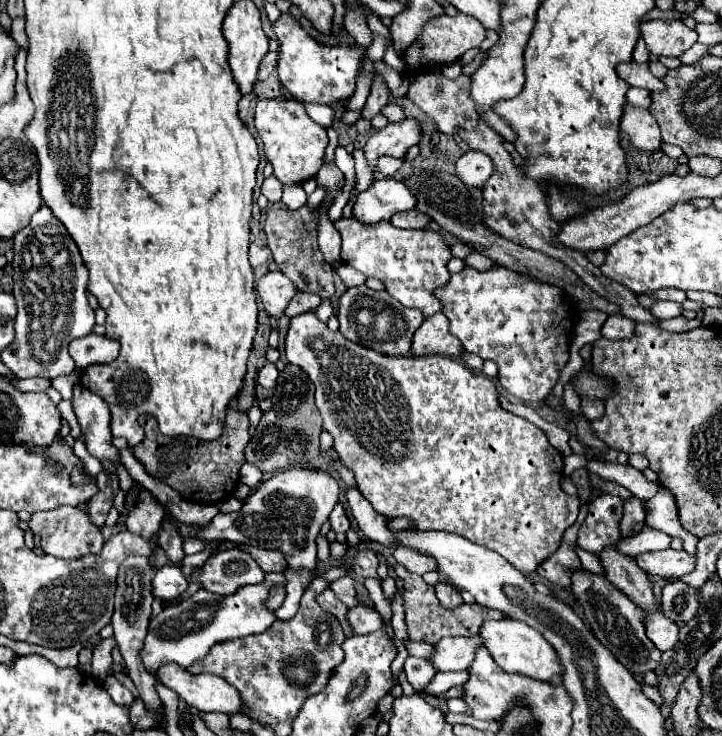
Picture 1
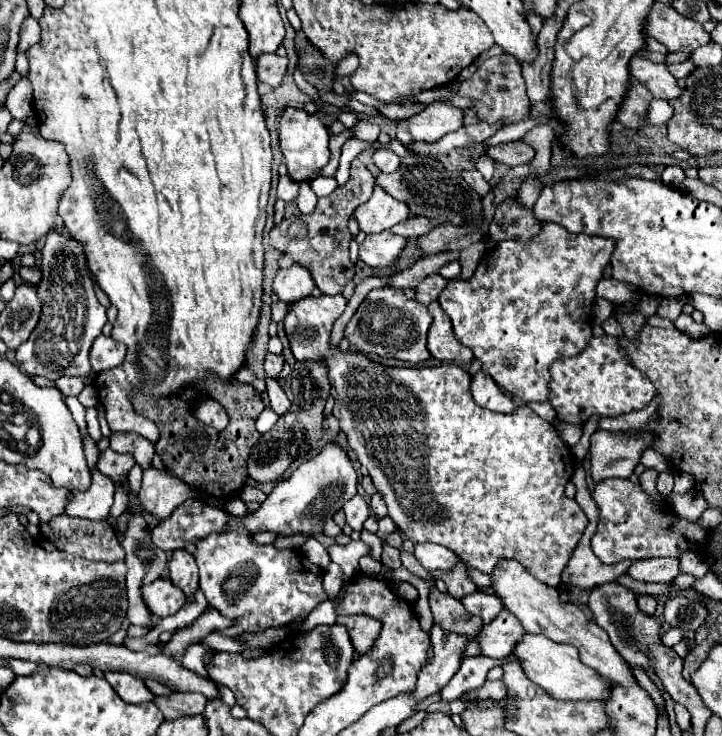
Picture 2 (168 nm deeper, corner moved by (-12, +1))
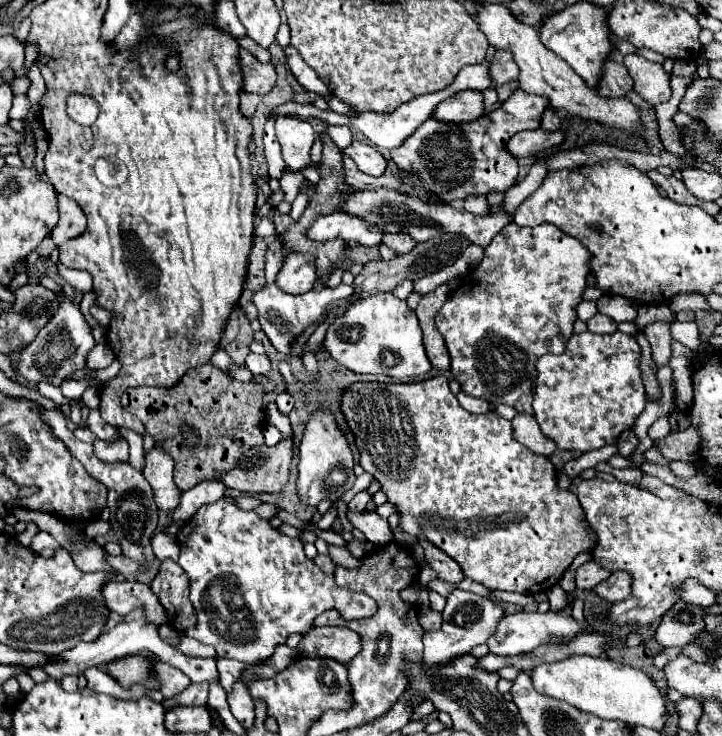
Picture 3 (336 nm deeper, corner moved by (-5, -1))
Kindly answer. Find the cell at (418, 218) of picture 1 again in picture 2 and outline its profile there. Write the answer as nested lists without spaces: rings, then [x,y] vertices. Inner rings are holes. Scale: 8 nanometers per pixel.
[[[414,216],[408,218],[396,226],[392,226],[394,234],[400,234],[404,238],[412,238],[412,236],[424,236],[430,232],[430,220],[424,216]]]

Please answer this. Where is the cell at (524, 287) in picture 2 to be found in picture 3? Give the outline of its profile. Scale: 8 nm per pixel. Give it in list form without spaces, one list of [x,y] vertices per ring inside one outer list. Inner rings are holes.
[[[515,222],[507,224],[493,240],[491,244],[485,248],[485,256],[483,260],[461,280],[459,288],[453,290],[447,298],[447,302],[443,304],[443,308],[437,312],[435,316],[435,324],[439,328],[439,332],[443,334],[445,338],[445,344],[447,344],[447,350],[451,354],[451,372],[455,374],[455,378],[459,378],[461,382],[461,390],[469,396],[475,396],[475,398],[483,398],[487,400],[489,404],[493,406],[499,406],[499,404],[509,404],[509,406],[515,406],[519,412],[527,412],[527,414],[533,414],[533,408],[531,408],[531,402],[533,402],[533,388],[535,388],[535,378],[537,378],[537,372],[535,372],[535,364],[537,360],[543,356],[543,354],[561,354],[565,352],[565,344],[569,342],[567,338],[573,334],[573,324],[577,320],[577,312],[575,312],[575,306],[583,300],[583,290],[587,288],[587,276],[591,272],[589,268],[589,262],[591,262],[591,252],[573,236],[561,232],[557,226],[553,224],[539,224],[539,226],[533,226],[533,228],[521,228],[517,226]]]

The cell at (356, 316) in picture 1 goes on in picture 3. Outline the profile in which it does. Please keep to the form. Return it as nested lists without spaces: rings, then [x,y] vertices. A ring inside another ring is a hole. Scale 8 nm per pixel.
[[[381,292],[351,304],[347,312],[329,326],[325,348],[339,364],[353,372],[387,374],[397,382],[415,382],[431,370],[421,338],[419,320],[407,302],[395,298],[391,292]]]

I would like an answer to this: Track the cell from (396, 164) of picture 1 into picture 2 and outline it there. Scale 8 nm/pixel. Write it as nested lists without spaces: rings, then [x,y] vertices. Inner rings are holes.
[[[374,150],[372,160],[378,166],[378,170],[386,172],[386,174],[396,170],[396,166],[400,166],[400,158],[394,152],[390,152],[390,150]]]

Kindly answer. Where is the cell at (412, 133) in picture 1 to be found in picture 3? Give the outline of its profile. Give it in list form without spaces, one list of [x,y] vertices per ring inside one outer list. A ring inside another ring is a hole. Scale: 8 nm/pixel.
[[[461,90],[437,104],[433,120],[441,120],[441,124],[465,124],[477,120],[481,114],[483,96],[477,90]]]

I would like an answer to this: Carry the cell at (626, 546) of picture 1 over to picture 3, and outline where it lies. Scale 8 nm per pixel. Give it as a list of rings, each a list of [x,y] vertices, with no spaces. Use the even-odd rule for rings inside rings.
[[[585,562],[575,570],[575,586],[581,590],[593,590],[597,584],[609,578],[609,570],[601,568],[597,562]]]

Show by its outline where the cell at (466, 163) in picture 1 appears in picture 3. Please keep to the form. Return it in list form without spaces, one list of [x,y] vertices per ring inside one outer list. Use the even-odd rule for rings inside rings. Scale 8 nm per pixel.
[[[541,128],[537,130],[527,130],[527,132],[517,132],[515,136],[509,138],[509,144],[505,146],[507,152],[515,158],[525,158],[525,156],[537,156],[553,146],[559,146],[563,140],[563,132],[545,132]]]

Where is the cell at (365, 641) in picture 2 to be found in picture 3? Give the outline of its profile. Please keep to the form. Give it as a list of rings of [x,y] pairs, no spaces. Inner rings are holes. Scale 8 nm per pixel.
[[[313,626],[301,640],[299,652],[303,656],[327,656],[335,658],[341,664],[347,664],[361,650],[361,636],[349,628],[337,626]]]

